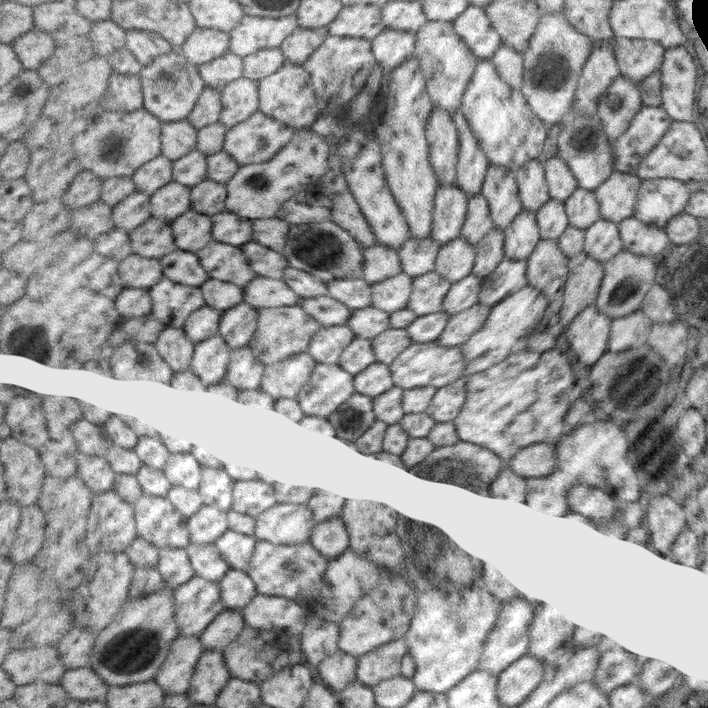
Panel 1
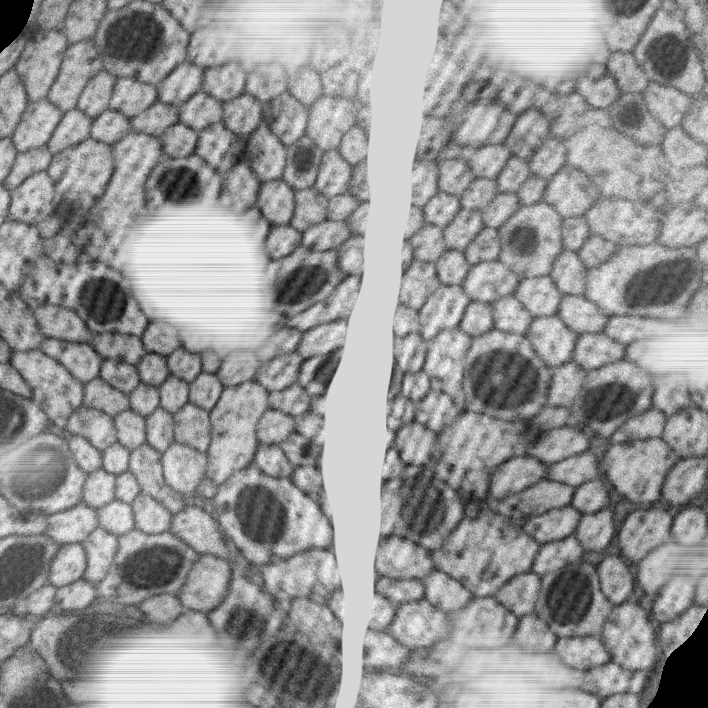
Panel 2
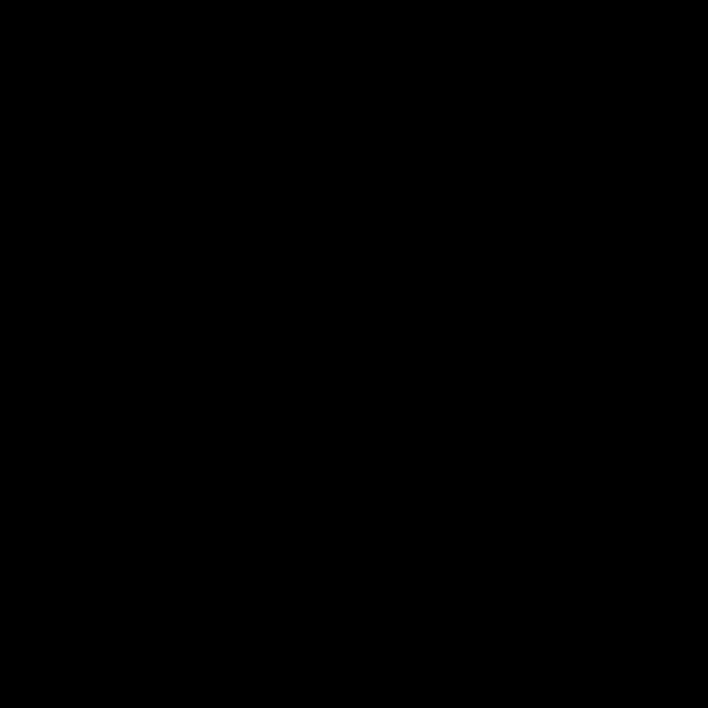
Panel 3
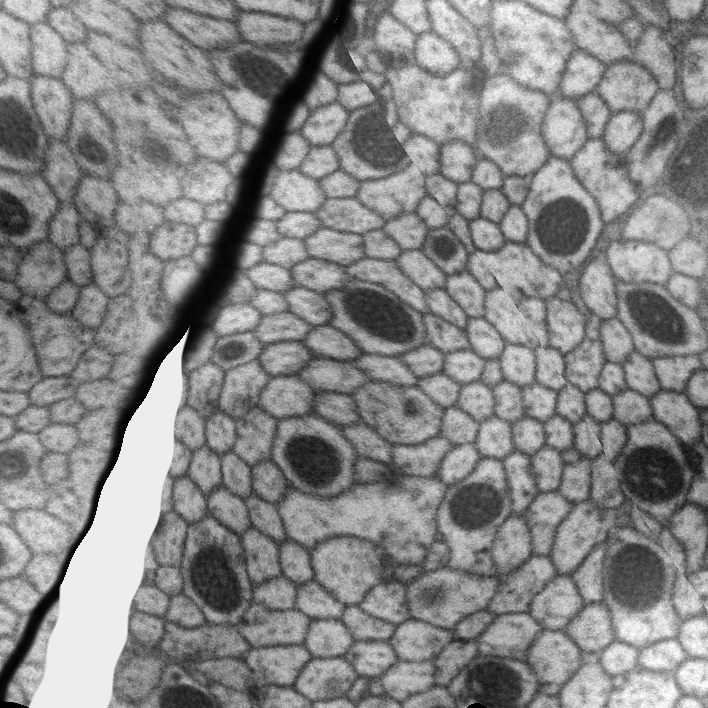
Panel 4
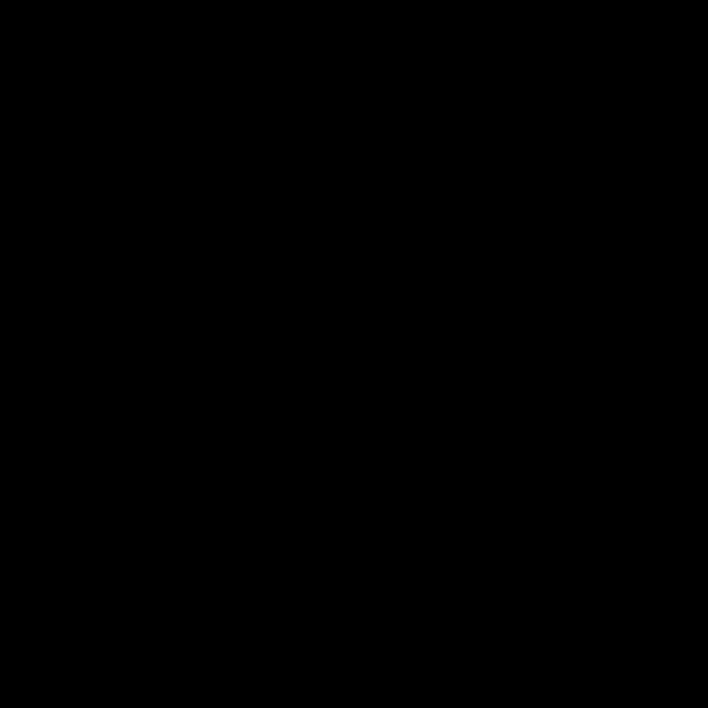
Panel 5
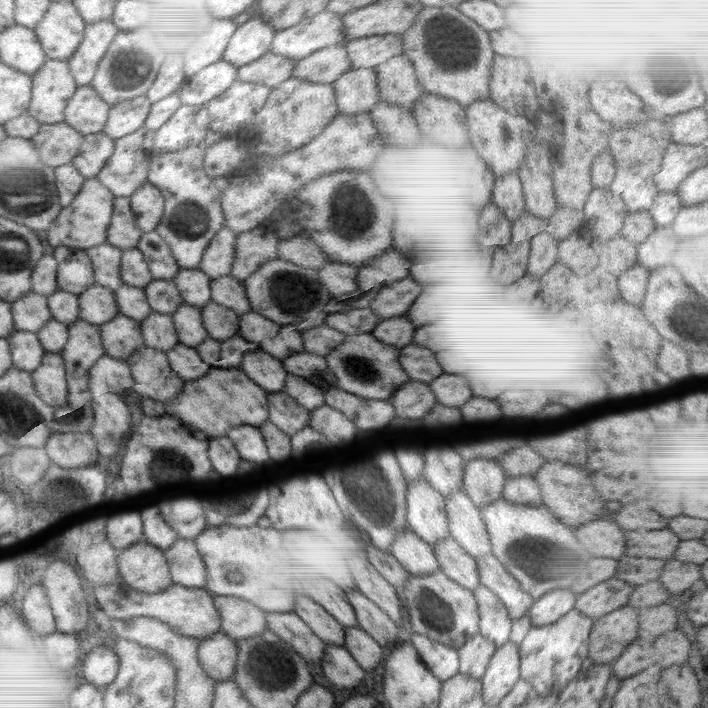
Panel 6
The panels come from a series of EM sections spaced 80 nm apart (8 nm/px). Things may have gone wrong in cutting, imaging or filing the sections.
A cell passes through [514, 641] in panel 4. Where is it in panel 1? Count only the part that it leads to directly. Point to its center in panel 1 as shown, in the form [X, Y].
[445, 5]

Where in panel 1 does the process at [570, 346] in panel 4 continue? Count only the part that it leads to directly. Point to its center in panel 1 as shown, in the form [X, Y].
[511, 326]

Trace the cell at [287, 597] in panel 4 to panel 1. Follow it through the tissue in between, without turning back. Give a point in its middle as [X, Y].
[218, 73]

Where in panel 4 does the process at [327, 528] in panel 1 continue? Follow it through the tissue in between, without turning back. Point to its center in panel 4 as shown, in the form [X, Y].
[422, 153]

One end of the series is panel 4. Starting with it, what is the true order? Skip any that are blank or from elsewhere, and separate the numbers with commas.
4, 2, 6, 1

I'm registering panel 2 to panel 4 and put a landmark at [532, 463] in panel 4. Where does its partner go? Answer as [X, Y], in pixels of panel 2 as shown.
[126, 363]

